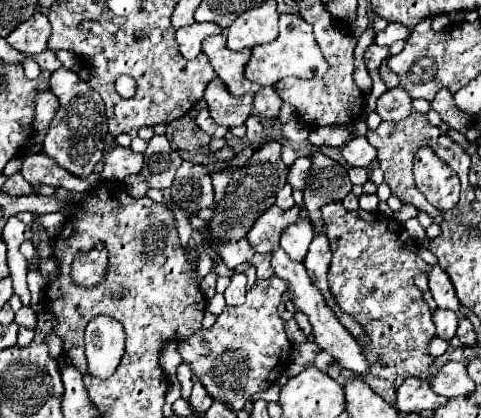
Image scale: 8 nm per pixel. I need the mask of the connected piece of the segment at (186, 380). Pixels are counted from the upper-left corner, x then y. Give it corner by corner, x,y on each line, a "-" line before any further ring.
182,362
184,370
178,370
178,380
180,380
180,386
182,386
182,400
188,400
190,398
190,390
192,390
192,372
190,368

